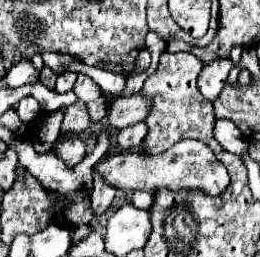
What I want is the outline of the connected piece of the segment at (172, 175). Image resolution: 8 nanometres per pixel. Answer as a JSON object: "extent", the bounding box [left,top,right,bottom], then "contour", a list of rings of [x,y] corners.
{"extent":[94,139,230,195],"contour":[[[196,139],[178,141],[166,153],[156,155],[156,157],[146,157],[140,151],[118,151],[116,155],[108,159],[98,161],[94,171],[102,175],[102,179],[108,181],[108,185],[112,185],[118,191],[144,189],[144,191],[154,193],[162,187],[168,187],[174,191],[184,187],[184,189],[200,189],[206,195],[220,195],[230,183],[226,167],[216,159],[216,155],[212,153],[212,149],[208,149],[208,145]]]}

